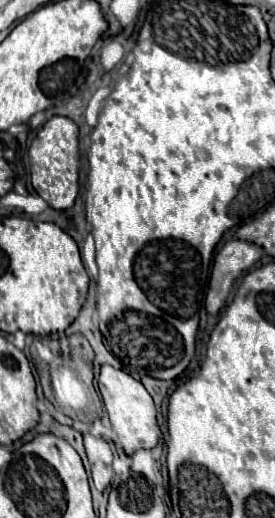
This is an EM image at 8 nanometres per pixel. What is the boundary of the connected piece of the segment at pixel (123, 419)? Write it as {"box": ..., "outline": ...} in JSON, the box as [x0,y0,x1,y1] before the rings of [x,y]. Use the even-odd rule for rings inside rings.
{"box":[97,364,161,454],"outline":[[[109,364],[101,366],[97,384],[99,384],[99,392],[103,396],[103,404],[107,408],[111,426],[117,432],[125,454],[133,454],[139,448],[155,448],[159,442],[161,430],[155,420],[157,410],[155,410],[153,398],[149,396],[145,386],[139,380],[135,380],[133,376],[129,376],[125,370],[114,368]]]}

